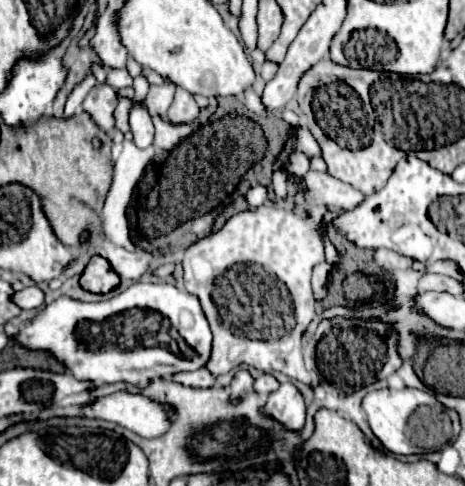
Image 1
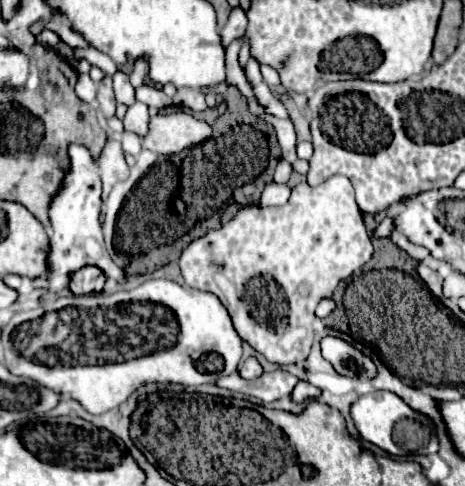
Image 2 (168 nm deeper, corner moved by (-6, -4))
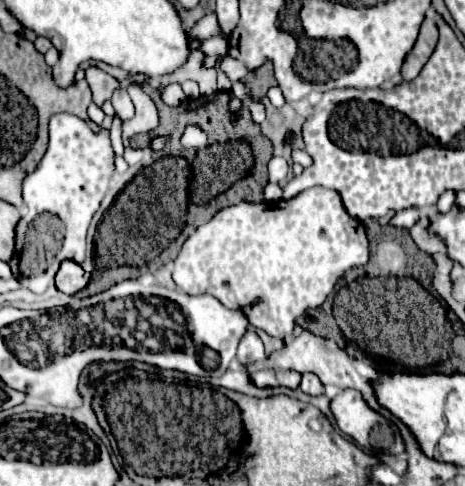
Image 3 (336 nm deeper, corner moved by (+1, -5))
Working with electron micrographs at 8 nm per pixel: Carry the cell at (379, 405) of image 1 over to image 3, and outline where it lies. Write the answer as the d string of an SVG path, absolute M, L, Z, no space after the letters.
M343 390L331 400L331 412L337 420L341 432L355 440L361 448L371 450L371 430L379 422L385 422L385 416L375 412L357 390Z

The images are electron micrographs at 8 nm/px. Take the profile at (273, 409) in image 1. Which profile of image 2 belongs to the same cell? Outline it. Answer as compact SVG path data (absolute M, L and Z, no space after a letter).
M300 381L296 387L294 387L294 393L292 393L292 399L294 401L304 401L304 399L314 399L320 395L320 389L310 385L308 381Z

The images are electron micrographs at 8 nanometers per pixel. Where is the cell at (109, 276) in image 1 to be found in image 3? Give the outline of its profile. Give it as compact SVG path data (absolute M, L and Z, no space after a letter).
M67 260L61 264L57 276L55 276L55 284L57 290L63 294L77 294L79 290L83 290L89 284L91 274L87 274L79 264Z

